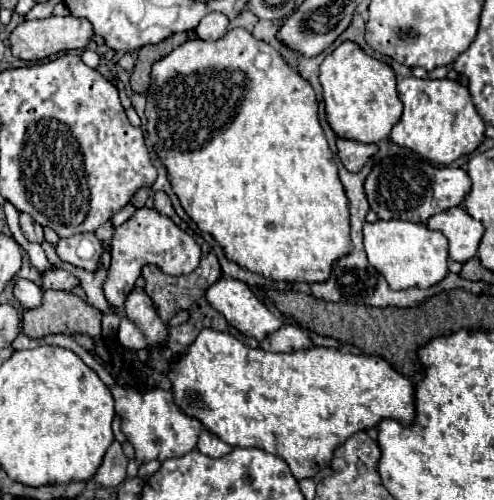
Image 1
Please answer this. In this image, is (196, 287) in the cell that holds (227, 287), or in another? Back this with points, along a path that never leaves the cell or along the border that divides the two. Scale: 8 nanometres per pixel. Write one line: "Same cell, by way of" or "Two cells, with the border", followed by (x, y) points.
Two cells, with the border (223, 277), (206, 290), (206, 300), (208, 300), (212, 308), (221, 312), (224, 318), (244, 336)

